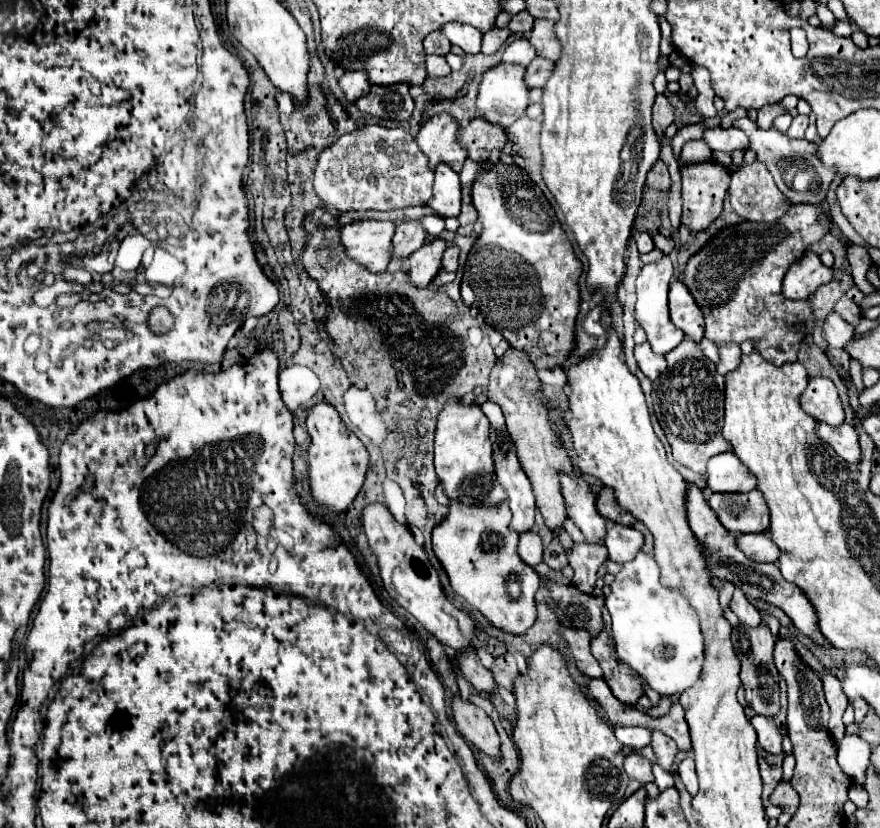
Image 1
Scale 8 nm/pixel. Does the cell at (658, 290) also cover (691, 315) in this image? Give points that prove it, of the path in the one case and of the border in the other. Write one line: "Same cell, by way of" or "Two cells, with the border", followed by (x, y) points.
Two cells, with the border (675, 275), (671, 279), (669, 287), (669, 315), (672, 324), (684, 332), (685, 339)

